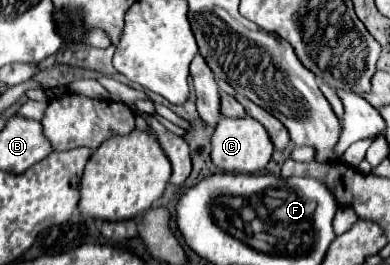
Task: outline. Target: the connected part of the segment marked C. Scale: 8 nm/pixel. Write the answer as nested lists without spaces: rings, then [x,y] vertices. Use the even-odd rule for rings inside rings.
[[[221,118],[211,134],[211,160],[221,172],[241,172],[255,174],[267,166],[271,160],[273,144],[267,130],[253,118]]]

